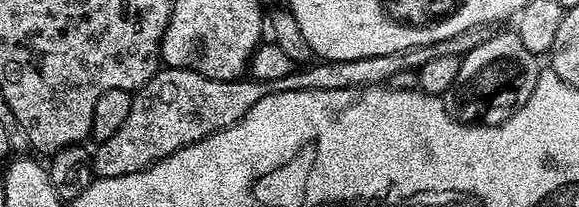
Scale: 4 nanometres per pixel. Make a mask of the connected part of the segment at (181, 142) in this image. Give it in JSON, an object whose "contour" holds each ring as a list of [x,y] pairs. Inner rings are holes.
{"contour":[[[490,25],[469,27],[469,31],[460,31],[449,39],[437,43],[425,44],[419,48],[393,52],[390,55],[365,56],[361,59],[319,61],[308,67],[301,67],[284,78],[256,80],[252,77],[238,81],[209,79],[192,69],[160,68],[159,72],[139,89],[134,90],[129,115],[109,139],[98,142],[93,149],[91,167],[96,178],[120,177],[133,175],[147,169],[153,163],[173,155],[181,147],[197,143],[233,123],[237,123],[253,106],[267,94],[279,94],[281,91],[293,90],[343,90],[374,88],[386,84],[394,72],[419,68],[430,59],[440,55],[457,55],[481,47],[485,39],[493,36]]]}

